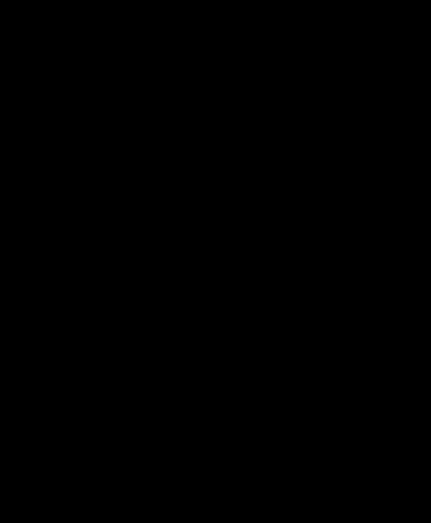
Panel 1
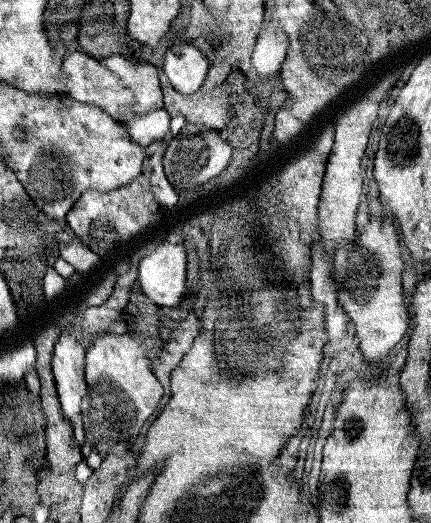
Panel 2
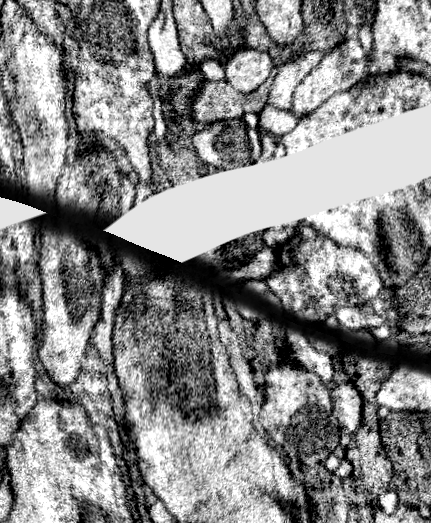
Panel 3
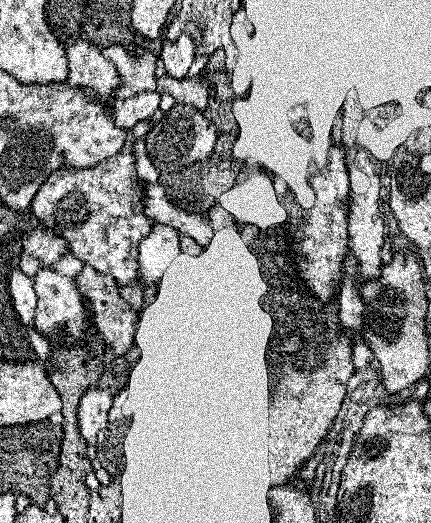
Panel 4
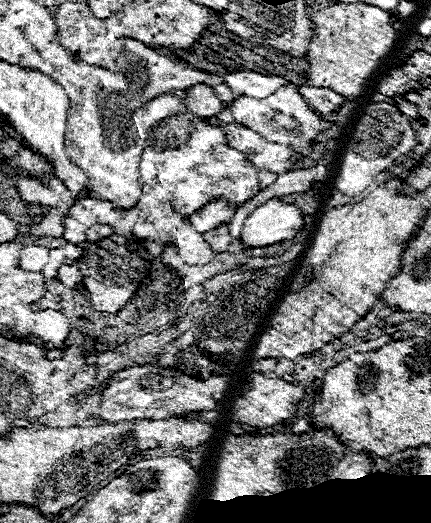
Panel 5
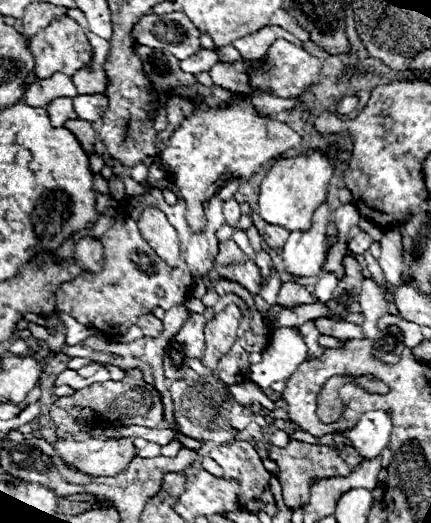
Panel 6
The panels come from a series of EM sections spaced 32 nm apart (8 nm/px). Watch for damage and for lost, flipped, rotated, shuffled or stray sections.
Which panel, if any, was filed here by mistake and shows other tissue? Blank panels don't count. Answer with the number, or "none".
6

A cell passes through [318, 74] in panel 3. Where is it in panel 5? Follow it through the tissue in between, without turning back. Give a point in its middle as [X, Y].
[31, 161]

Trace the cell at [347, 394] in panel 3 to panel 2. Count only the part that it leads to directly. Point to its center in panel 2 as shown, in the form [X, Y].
[68, 371]

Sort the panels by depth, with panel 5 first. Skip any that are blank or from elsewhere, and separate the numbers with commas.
5, 4, 2, 3

